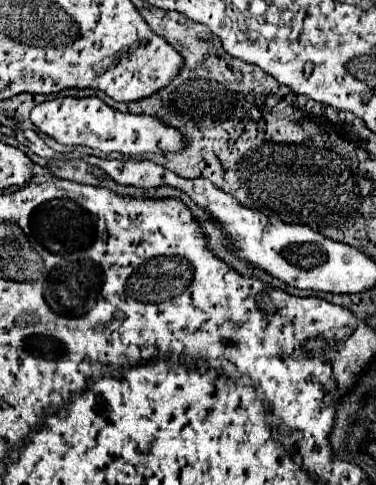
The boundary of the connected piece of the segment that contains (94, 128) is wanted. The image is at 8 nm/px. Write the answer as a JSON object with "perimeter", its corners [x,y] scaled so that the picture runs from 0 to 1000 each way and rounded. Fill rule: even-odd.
{"perimeter":[[[152,200],[120,208],[82,229],[82,249],[104,270],[125,274],[152,295],[226,299],[274,315],[316,311],[332,320],[375,320],[418,311],[476,311],[487,303],[487,282],[465,266],[391,237],[316,233],[279,216],[263,200]]]}

